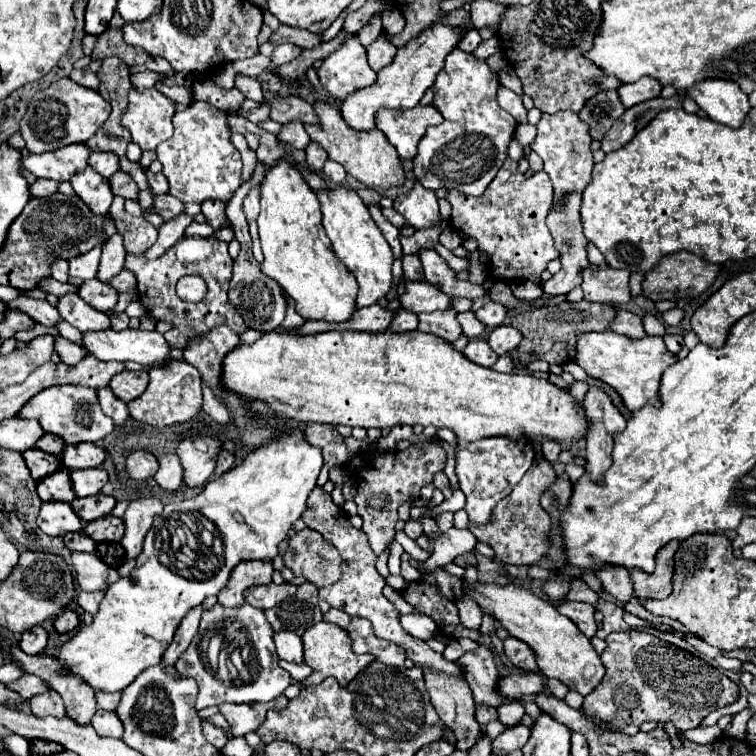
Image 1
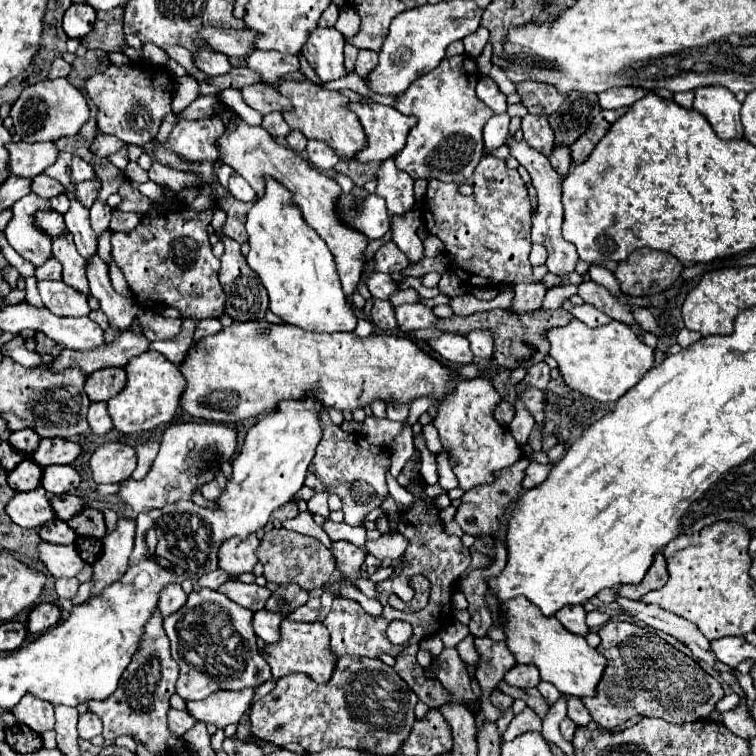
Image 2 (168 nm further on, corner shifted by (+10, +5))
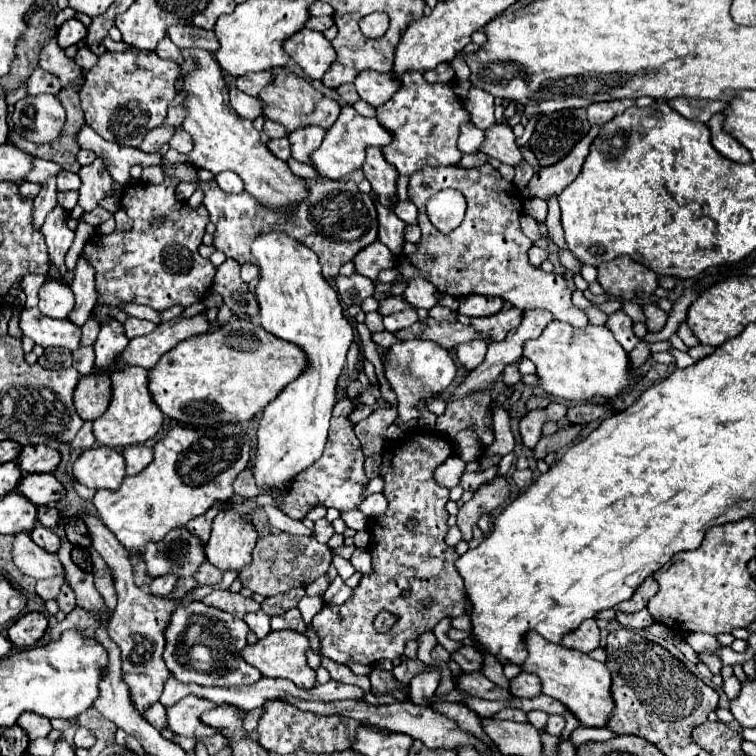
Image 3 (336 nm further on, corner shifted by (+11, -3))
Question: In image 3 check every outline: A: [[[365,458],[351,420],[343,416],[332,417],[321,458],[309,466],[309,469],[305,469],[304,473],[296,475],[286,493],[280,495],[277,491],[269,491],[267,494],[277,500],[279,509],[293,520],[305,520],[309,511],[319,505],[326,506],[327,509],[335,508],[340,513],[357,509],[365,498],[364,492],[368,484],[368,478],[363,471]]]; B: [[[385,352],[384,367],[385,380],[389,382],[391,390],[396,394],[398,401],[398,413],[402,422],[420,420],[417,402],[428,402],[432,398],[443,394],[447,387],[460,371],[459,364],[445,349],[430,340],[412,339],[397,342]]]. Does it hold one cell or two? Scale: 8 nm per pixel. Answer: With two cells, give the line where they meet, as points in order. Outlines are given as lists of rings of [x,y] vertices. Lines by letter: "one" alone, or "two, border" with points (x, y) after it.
A: one
B: one

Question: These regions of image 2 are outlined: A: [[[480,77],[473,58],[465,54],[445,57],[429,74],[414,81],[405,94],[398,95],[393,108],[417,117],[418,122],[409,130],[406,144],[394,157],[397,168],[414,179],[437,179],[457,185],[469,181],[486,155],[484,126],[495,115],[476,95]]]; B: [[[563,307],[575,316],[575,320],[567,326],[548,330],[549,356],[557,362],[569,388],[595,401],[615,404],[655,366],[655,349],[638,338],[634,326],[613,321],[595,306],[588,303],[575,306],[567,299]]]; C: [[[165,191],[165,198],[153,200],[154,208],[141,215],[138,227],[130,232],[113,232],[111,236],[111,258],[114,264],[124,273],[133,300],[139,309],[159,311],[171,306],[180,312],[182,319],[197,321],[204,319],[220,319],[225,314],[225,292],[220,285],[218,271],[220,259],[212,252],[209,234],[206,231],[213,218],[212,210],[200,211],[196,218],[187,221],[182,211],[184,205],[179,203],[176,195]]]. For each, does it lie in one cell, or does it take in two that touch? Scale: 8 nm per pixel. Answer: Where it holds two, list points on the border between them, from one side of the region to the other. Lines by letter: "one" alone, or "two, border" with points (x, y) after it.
A: one
B: two, border (575, 319), (580, 319), (590, 327), (612, 321)
C: one

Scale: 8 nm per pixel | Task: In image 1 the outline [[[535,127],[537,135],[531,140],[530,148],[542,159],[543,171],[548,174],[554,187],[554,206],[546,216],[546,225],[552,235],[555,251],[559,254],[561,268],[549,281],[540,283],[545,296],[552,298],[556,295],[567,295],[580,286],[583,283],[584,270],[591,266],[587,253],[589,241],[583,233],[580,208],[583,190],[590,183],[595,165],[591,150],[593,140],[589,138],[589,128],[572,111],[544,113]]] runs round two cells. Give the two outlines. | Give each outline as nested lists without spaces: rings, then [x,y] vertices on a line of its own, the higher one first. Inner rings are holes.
[[[557,111],[557,113],[544,113],[538,124],[535,124],[537,135],[531,140],[530,148],[542,159],[543,171],[548,174],[554,187],[553,204],[559,204],[560,200],[571,191],[583,191],[587,183],[590,183],[593,161],[593,140],[589,138],[589,128],[581,122],[577,113],[572,111]]]
[[[583,191],[568,192],[560,200],[559,204],[554,205],[550,209],[546,216],[546,225],[550,230],[550,235],[552,235],[554,248],[557,254],[559,254],[561,264],[561,268],[557,273],[553,274],[553,277],[549,281],[540,283],[542,285],[542,291],[549,298],[556,297],[556,295],[567,295],[575,287],[580,286],[583,283],[584,270],[588,270],[591,266],[587,253],[589,241],[584,236],[583,223],[580,215],[582,198]]]

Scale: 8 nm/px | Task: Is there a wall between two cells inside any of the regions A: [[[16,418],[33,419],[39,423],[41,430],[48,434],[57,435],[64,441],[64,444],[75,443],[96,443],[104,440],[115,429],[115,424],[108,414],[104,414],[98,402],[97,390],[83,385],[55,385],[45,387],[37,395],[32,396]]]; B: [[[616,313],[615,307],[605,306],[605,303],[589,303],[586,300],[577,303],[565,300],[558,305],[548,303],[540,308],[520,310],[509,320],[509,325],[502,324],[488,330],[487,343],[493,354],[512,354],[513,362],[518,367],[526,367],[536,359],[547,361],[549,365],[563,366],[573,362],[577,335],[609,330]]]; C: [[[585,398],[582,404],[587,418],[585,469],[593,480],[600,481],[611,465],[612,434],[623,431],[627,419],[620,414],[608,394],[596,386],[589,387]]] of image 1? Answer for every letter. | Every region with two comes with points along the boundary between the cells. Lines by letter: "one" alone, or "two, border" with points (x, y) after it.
A: one
B: two, border (509, 324), (521, 335), (521, 339), (512, 353)
C: one

